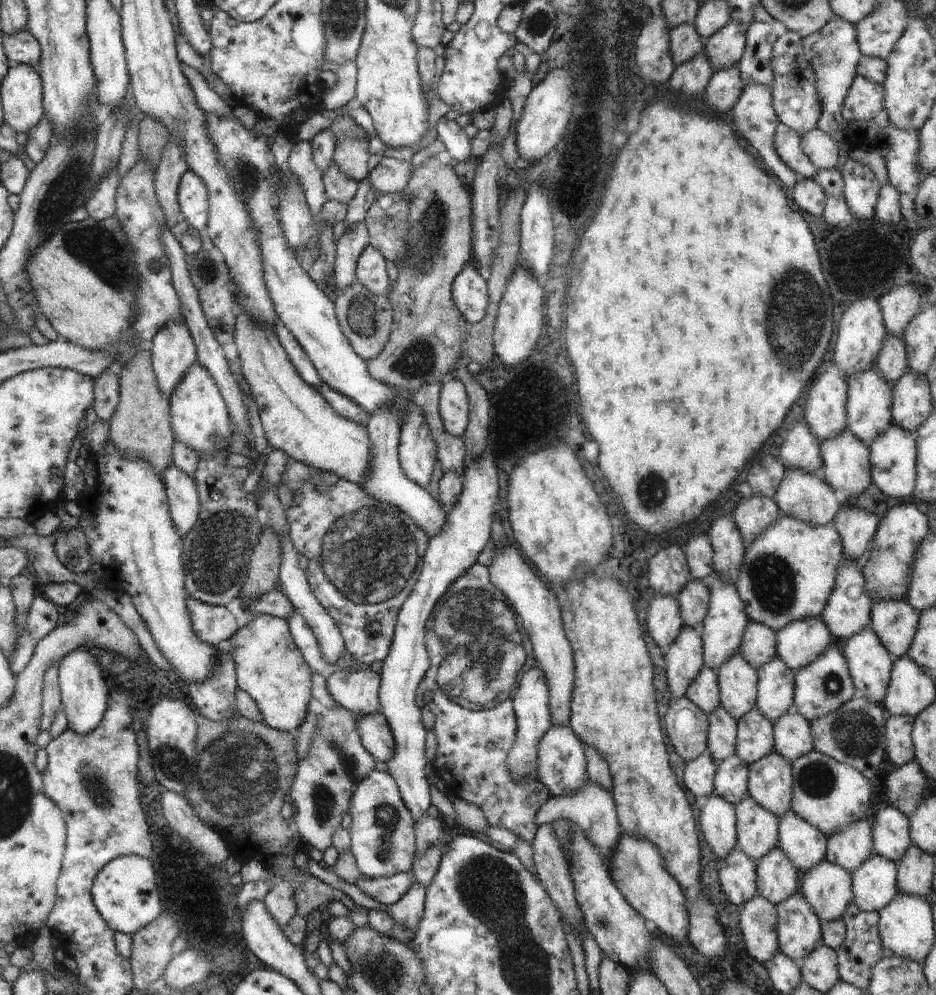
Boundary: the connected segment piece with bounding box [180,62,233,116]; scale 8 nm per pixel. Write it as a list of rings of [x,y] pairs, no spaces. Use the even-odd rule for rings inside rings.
[[[181,62],[180,67],[182,73],[187,78],[187,82],[190,83],[190,86],[194,91],[195,99],[201,110],[218,114],[219,116],[233,115],[232,108],[230,108],[214,90],[210,90],[202,73],[198,72],[196,68],[188,66],[185,62]]]

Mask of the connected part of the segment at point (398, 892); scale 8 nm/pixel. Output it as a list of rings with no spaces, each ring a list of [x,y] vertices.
[[[412,869],[381,879],[371,879],[361,874],[357,880],[357,887],[373,901],[387,907],[398,902],[414,881],[416,878]]]

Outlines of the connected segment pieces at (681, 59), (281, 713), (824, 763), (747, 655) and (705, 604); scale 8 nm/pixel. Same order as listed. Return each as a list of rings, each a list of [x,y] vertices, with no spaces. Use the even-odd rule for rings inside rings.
[[[683,24],[669,30],[669,49],[676,65],[684,64],[703,52],[704,41],[692,24]]]
[[[259,614],[240,627],[234,636],[216,646],[228,653],[235,664],[238,690],[252,697],[260,709],[265,724],[273,729],[293,734],[308,710],[312,698],[311,668],[298,650],[286,619]]]
[[[814,750],[798,757],[792,762],[791,767],[791,809],[826,836],[834,835],[839,829],[844,829],[854,821],[871,820],[868,815],[872,802],[871,782],[856,768]]]
[[[749,620],[739,648],[739,652],[746,662],[758,672],[762,665],[777,656],[775,648],[773,630],[766,625]]]
[[[691,578],[677,596],[683,624],[700,625],[709,609],[709,590],[701,580]]]

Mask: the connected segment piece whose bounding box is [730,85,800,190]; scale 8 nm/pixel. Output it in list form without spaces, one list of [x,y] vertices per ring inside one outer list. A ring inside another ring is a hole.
[[[750,85],[744,87],[738,102],[730,111],[732,121],[736,124],[738,136],[742,136],[742,138],[748,142],[748,146],[754,148],[754,152],[758,154],[758,158],[764,162],[766,170],[770,170],[776,178],[780,178],[780,182],[782,182],[782,186],[784,186],[786,190],[794,189],[796,184],[799,183],[800,178],[784,164],[783,160],[778,158],[777,152],[773,147],[773,136],[780,122],[774,110],[771,88],[766,85]]]

